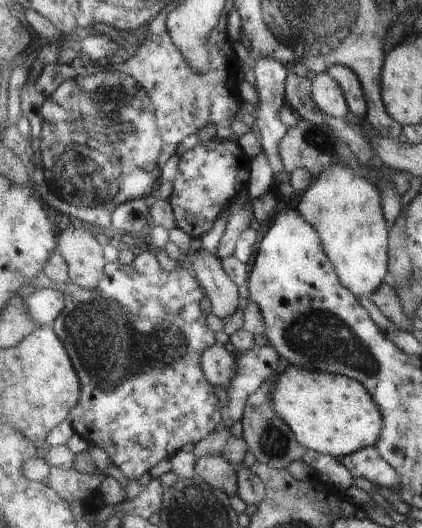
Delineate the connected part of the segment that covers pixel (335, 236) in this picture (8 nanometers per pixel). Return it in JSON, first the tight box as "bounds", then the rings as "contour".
{"bounds":[299,165,391,298],"contour":[[[337,165],[323,172],[317,182],[304,193],[299,209],[303,217],[311,222],[311,225],[315,225],[315,229],[319,229],[327,255],[337,267],[343,285],[349,287],[358,298],[372,297],[373,293],[379,291],[381,285],[386,283],[391,269],[391,223],[387,219],[384,196],[379,187],[371,179],[349,169],[347,165]]]}

